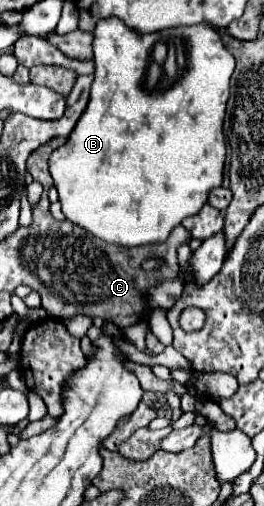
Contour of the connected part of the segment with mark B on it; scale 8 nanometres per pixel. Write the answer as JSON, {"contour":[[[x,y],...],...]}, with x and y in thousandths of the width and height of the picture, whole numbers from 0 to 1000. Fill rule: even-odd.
{"contour":[[[390,34],[367,42],[360,61],[352,61],[352,105],[360,105],[360,160],[345,168],[345,196],[314,227],[299,231],[292,247],[277,251],[269,267],[254,271],[254,283],[216,291],[193,310],[186,310],[186,338],[208,358],[208,374],[223,377],[223,397],[246,421],[246,433],[330,453],[345,464],[420,480],[420,484],[458,484],[458,488],[534,488],[534,484],[580,484],[580,480],[617,480],[655,449],[686,445],[701,429],[739,425],[777,401],[784,401],[784,381],[807,370],[830,370],[845,358],[845,326],[852,326],[852,271],[845,271],[845,235],[852,235],[852,208],[867,196],[867,156],[890,136],[883,109],[837,89],[837,73],[822,69],[814,57],[792,49],[723,49],[723,53],[648,53],[617,57],[595,65],[519,65],[511,57],[481,53],[451,34]],[[617,81],[640,93],[633,117],[617,128],[580,125],[580,93],[587,85]]]}

